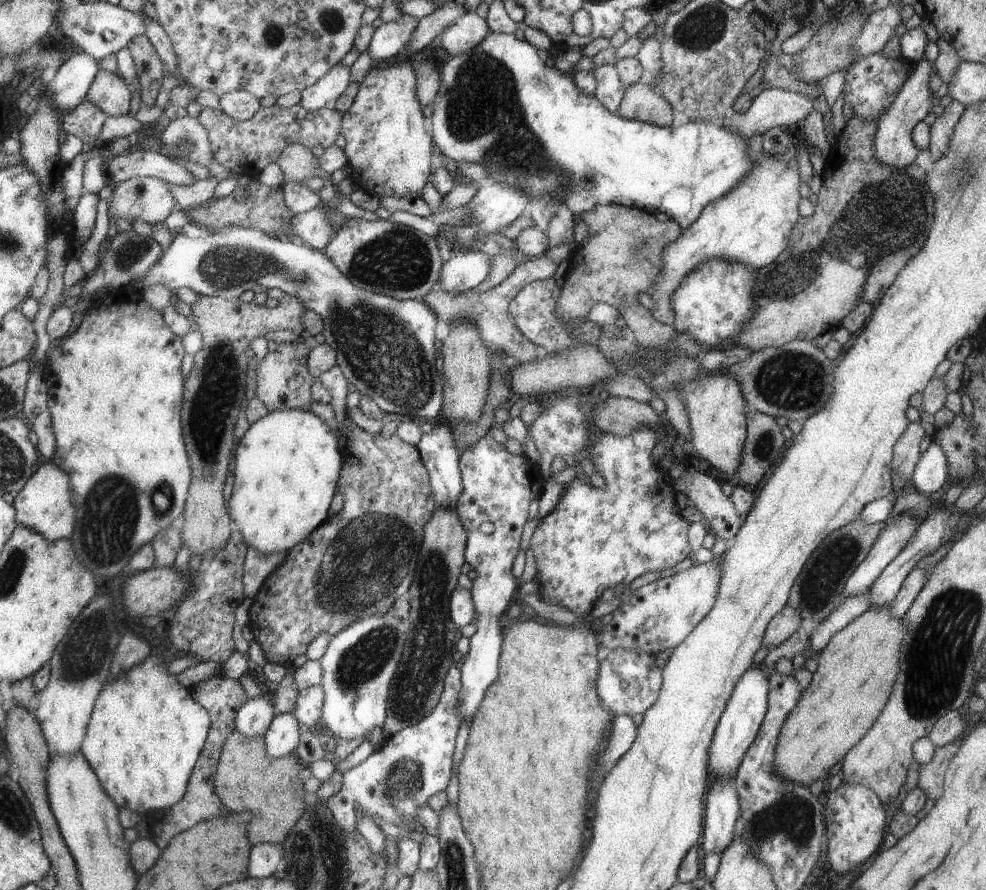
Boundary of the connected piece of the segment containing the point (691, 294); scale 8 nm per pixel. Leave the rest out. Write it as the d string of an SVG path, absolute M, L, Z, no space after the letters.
M711 260L701 264L701 268L689 272L684 282L677 288L672 298L673 312L676 319L672 327L678 332L685 332L707 351L723 348L737 335L744 331L745 324L752 320L756 311L755 271L743 264Z

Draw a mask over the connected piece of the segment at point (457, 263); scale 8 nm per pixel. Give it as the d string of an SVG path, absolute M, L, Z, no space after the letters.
M477 250L467 252L467 254L456 254L452 259L446 260L445 265L441 268L436 287L432 290L440 290L441 292L445 292L445 294L458 294L473 289L487 276L487 270L489 270L489 257L487 254L483 254L483 252Z

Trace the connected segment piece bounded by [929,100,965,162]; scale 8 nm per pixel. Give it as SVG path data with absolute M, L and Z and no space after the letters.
M951 100L949 105L945 106L940 116L931 118L932 144L929 144L929 156L932 162L935 162L947 149L953 128L959 121L959 116L963 114L963 110L965 110L963 105L955 100Z

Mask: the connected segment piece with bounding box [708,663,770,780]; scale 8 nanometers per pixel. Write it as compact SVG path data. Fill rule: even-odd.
M753 663L733 688L732 697L716 726L712 748L708 754L710 780L713 778L727 780L735 777L741 760L747 754L748 748L759 734L760 725L764 722L764 715L768 710L769 691L769 672L765 672L763 664Z

